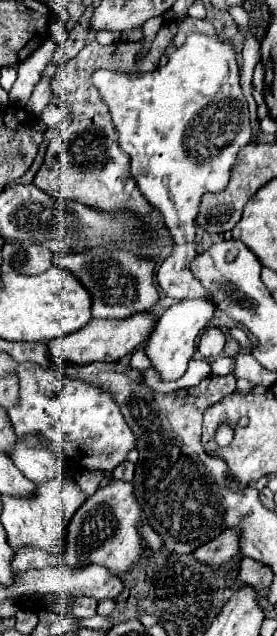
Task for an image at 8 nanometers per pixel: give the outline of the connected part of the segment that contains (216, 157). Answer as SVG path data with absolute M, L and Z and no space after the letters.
M189 34L165 66L141 76L99 70L93 74L93 84L111 110L119 130L119 146L131 156L131 174L141 194L163 214L173 240L171 254L157 270L159 286L175 300L205 298L217 304L201 280L193 276L191 262L197 256L195 218L201 196L227 186L237 152L251 138L233 42L221 36Z

